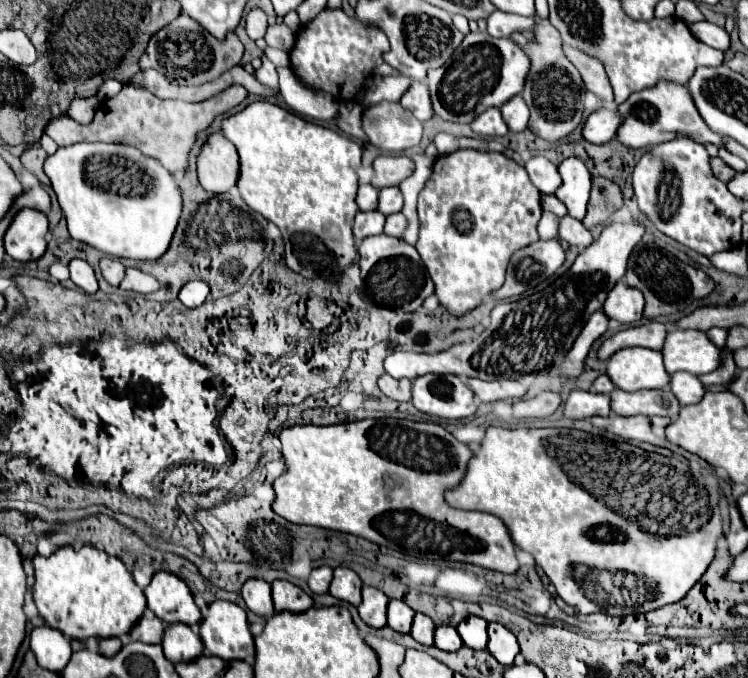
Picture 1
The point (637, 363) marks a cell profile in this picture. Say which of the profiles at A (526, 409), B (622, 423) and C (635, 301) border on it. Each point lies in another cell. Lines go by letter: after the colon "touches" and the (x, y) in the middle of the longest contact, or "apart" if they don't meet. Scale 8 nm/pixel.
A: apart
B: apart
C: apart

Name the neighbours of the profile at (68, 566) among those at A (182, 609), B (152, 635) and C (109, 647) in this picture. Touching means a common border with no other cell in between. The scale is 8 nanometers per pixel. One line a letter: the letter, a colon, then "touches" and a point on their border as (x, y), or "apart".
A: touches (145, 597)
B: touches (136, 620)
C: touches (107, 637)

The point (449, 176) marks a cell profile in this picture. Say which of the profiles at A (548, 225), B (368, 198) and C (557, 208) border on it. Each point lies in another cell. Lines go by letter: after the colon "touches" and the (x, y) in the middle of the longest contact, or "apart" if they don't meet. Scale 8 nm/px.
A: touches (537, 225)
B: apart
C: touches (540, 203)

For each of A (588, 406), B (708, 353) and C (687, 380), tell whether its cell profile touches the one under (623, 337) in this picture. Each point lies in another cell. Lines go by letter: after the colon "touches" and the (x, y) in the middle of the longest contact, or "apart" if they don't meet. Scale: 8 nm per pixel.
A: apart
B: touches (665, 339)
C: apart

